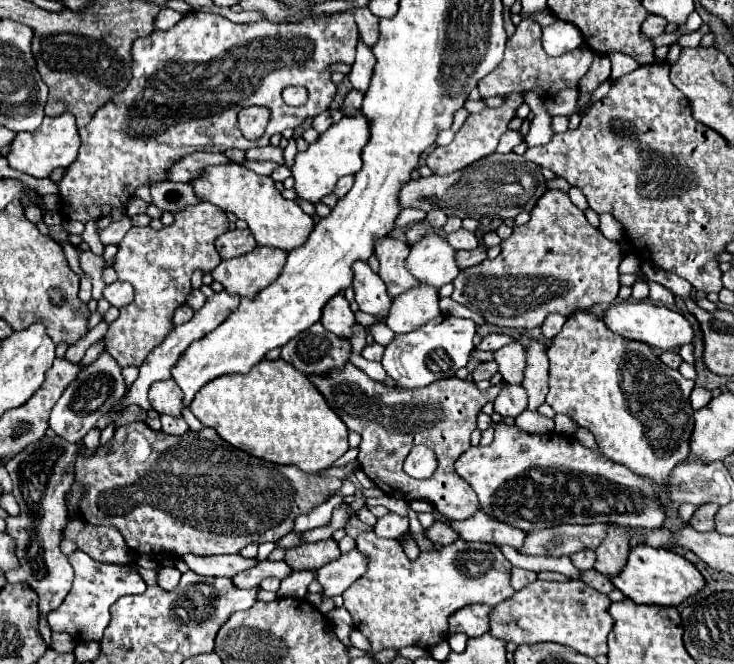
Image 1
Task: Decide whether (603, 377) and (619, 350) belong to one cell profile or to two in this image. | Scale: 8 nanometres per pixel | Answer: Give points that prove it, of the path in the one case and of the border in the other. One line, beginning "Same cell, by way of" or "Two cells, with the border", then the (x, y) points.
Same cell, by way of (607, 361)

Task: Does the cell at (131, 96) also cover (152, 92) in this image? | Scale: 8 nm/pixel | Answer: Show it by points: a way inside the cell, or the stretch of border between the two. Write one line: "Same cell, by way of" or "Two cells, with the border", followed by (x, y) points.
Same cell, by way of (141, 99)

